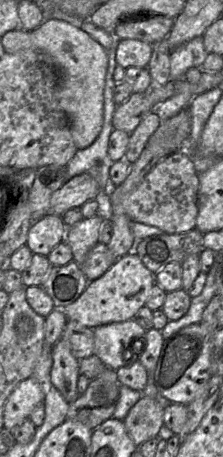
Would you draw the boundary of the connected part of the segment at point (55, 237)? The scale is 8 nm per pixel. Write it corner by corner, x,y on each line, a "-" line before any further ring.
47,213
31,225
26,245
33,254
47,256
55,246
65,240
67,227
61,216

